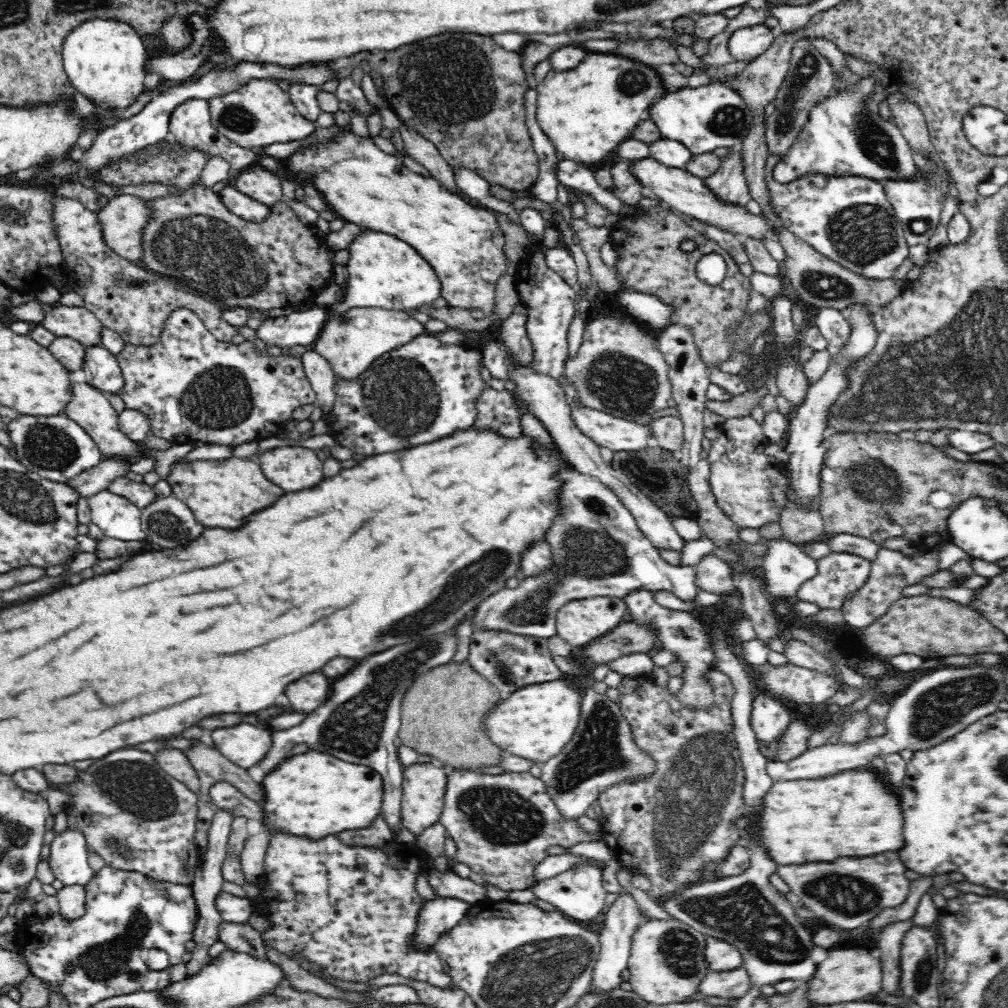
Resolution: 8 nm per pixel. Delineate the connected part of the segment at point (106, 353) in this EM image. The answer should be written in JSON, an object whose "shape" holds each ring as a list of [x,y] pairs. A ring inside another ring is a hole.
{"shape":[[[102,344],[84,347],[83,371],[87,383],[105,394],[109,392],[117,394],[123,378],[115,354],[104,348]]]}

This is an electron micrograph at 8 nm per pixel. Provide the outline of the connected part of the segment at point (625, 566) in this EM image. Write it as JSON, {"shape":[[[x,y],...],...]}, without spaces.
{"shape":[[[512,378],[504,381],[504,388],[511,394],[519,413],[521,433],[533,444],[547,448],[547,454],[561,456],[561,465],[553,478],[561,480],[557,490],[557,511],[544,541],[550,546],[550,567],[538,576],[526,576],[516,588],[502,588],[484,599],[472,614],[478,629],[506,630],[543,639],[557,634],[557,612],[574,600],[596,596],[622,599],[638,590],[669,590],[682,600],[692,600],[699,591],[696,583],[697,565],[672,566],[660,557],[658,548],[638,529],[637,522],[625,504],[602,481],[576,470],[554,442],[554,438],[540,419],[534,417],[518,383]]]}

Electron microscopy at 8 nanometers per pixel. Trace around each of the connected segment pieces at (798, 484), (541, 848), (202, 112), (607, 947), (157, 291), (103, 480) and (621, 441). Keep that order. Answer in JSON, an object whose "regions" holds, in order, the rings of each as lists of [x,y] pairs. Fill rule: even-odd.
{"regions":[[[[850,303],[847,306],[848,309],[848,324],[850,325],[850,332],[847,341],[841,346],[835,349],[830,349],[829,365],[824,371],[824,374],[816,381],[816,384],[809,385],[808,392],[804,402],[799,407],[793,409],[793,418],[789,419],[789,426],[787,431],[787,439],[783,443],[786,452],[790,454],[790,460],[788,466],[791,470],[791,483],[795,490],[797,490],[797,496],[799,497],[796,505],[806,505],[806,507],[820,494],[820,472],[822,472],[822,463],[824,462],[824,451],[822,450],[825,443],[824,432],[828,430],[828,414],[830,414],[830,408],[838,402],[838,398],[842,396],[842,392],[848,388],[848,372],[852,368],[852,364],[860,362],[862,358],[866,358],[876,342],[878,342],[878,327],[873,320],[873,309],[866,303]]],[[[456,768],[447,773],[445,802],[439,821],[457,846],[456,862],[466,864],[486,883],[502,890],[526,890],[536,882],[533,868],[552,845],[564,848],[578,842],[600,840],[601,834],[588,838],[576,820],[561,818],[561,813],[546,793],[545,784],[529,771],[491,775]]],[[[190,98],[182,104],[178,104],[172,110],[172,116],[168,121],[169,136],[173,137],[180,145],[185,148],[194,148],[205,152],[207,155],[220,155],[224,160],[230,163],[230,174],[226,183],[233,185],[239,172],[252,164],[257,163],[258,155],[253,149],[236,146],[229,138],[217,134],[210,120],[209,105],[206,100]]],[[[624,889],[617,894],[616,900],[603,914],[602,929],[599,932],[600,950],[593,970],[590,991],[607,991],[622,982],[620,972],[627,968],[627,962],[631,952],[631,944],[634,933],[640,924],[642,913],[634,899],[634,896]]],[[[54,195],[51,221],[64,259],[63,271],[67,280],[84,298],[84,306],[98,321],[117,332],[125,342],[142,346],[158,342],[166,318],[177,308],[194,312],[220,342],[230,343],[238,334],[234,326],[220,319],[224,310],[220,304],[190,292],[177,284],[177,279],[153,274],[138,262],[114,254],[104,242],[96,213],[81,202]]],[[[109,457],[66,483],[78,491],[82,497],[94,496],[106,489],[114,479],[130,474],[132,463],[134,463],[132,460]]],[[[574,401],[569,404],[570,416],[579,431],[599,447],[613,452],[640,451],[652,445],[652,431],[633,420],[622,420],[610,413],[598,412]]]]}

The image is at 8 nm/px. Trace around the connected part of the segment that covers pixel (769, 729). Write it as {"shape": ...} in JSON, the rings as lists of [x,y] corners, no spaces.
{"shape":[[[758,689],[751,702],[750,724],[757,739],[771,745],[792,721],[792,714],[767,690]]]}

